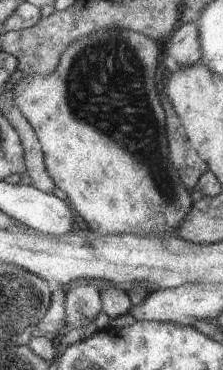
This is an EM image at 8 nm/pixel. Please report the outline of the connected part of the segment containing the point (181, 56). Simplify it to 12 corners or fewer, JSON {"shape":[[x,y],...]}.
{"shape":[[181,23],[165,41],[169,63],[201,61],[197,23]]}

